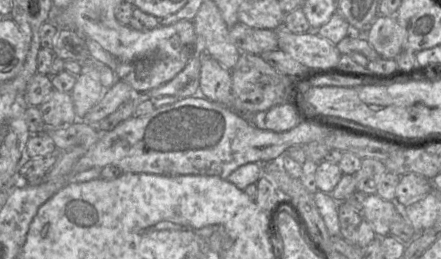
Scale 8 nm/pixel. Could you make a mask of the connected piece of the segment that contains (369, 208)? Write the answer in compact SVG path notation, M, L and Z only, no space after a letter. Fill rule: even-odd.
M376 193L367 195L361 215L373 227L377 236L388 236L390 225L402 215L402 208L395 201L382 199Z

